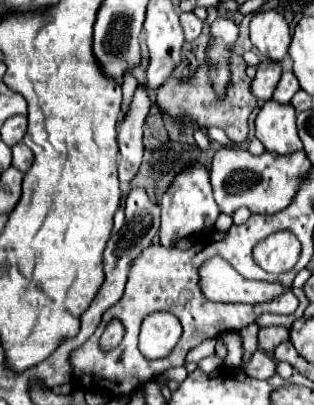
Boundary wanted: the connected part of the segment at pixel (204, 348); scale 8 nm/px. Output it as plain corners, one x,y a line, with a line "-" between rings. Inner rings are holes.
207,339
194,349
191,349
186,356
186,362
198,363
201,359
214,353
216,339

